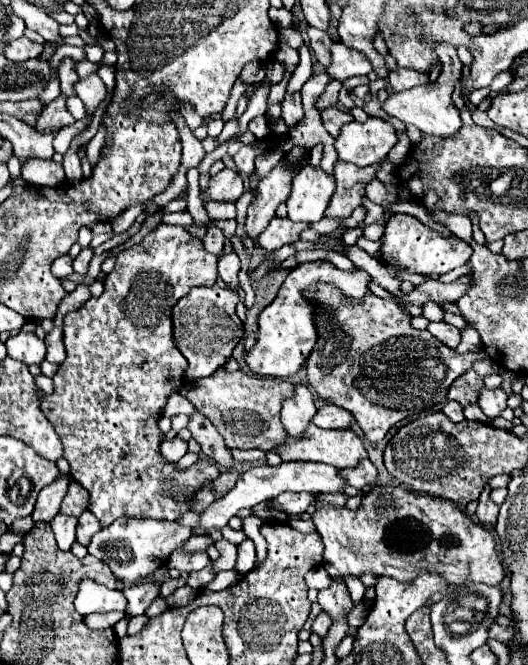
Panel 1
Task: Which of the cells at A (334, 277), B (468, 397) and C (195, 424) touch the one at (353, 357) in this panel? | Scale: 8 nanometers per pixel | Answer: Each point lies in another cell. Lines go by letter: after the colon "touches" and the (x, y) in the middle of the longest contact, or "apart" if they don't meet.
A: touches (314, 307)
B: touches (454, 380)
C: apart

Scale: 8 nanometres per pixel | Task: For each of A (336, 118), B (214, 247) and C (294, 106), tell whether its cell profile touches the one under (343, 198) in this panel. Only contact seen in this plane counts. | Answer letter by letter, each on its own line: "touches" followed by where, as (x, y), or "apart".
A: apart
B: apart
C: apart

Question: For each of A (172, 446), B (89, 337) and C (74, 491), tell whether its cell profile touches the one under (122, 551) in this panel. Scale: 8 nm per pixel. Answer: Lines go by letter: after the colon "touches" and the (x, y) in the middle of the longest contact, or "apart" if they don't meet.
A: apart
B: touches (139, 517)
C: apart

